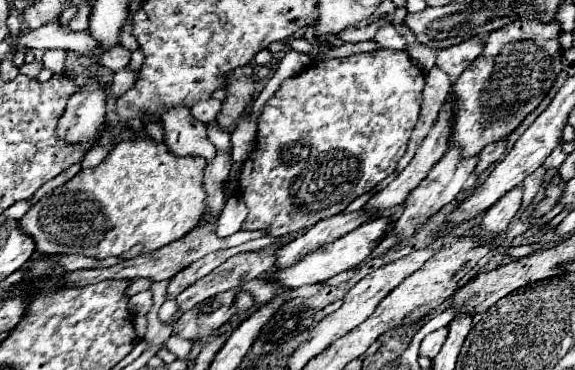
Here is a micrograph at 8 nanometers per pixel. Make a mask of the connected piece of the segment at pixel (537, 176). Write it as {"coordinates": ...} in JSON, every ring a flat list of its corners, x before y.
{"coordinates":[[539,167,529,177,525,177,525,181,521,183,521,187,523,187,523,207,521,207,521,211,531,203,535,193,543,187,543,175,545,175,545,167]]}

